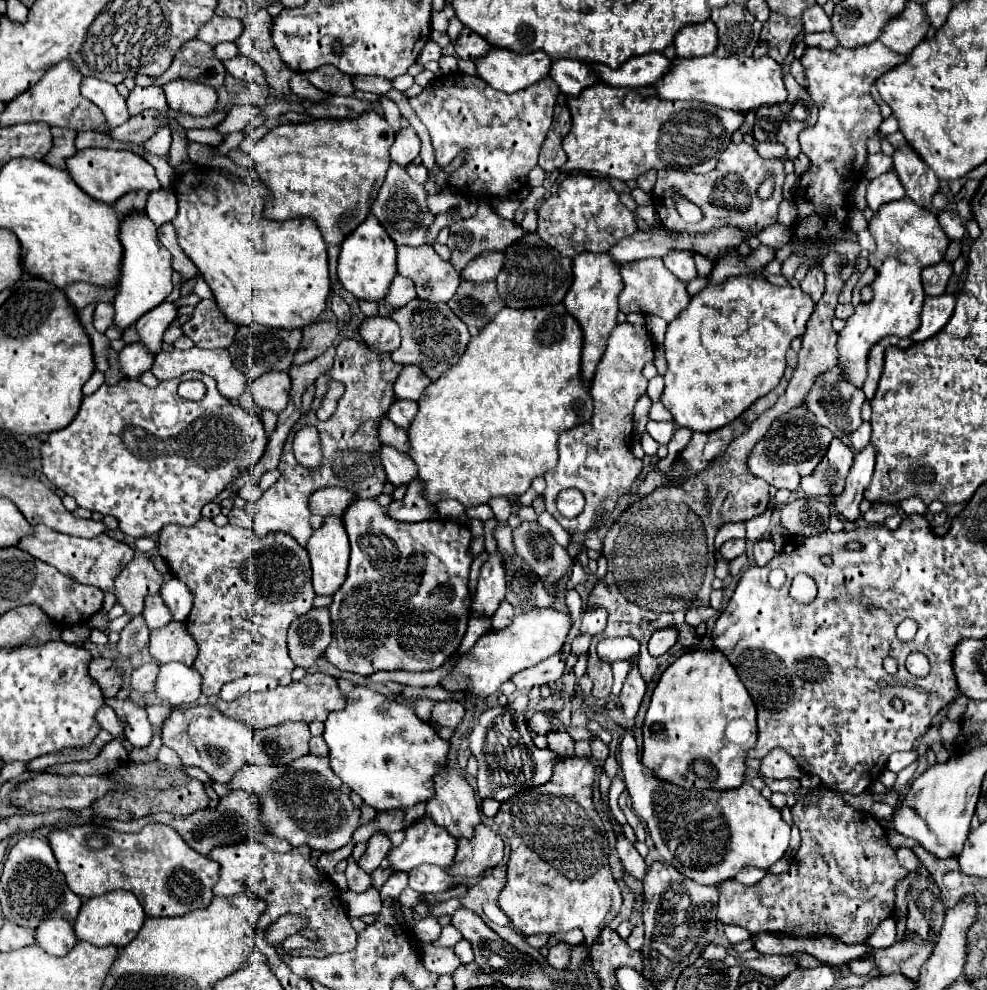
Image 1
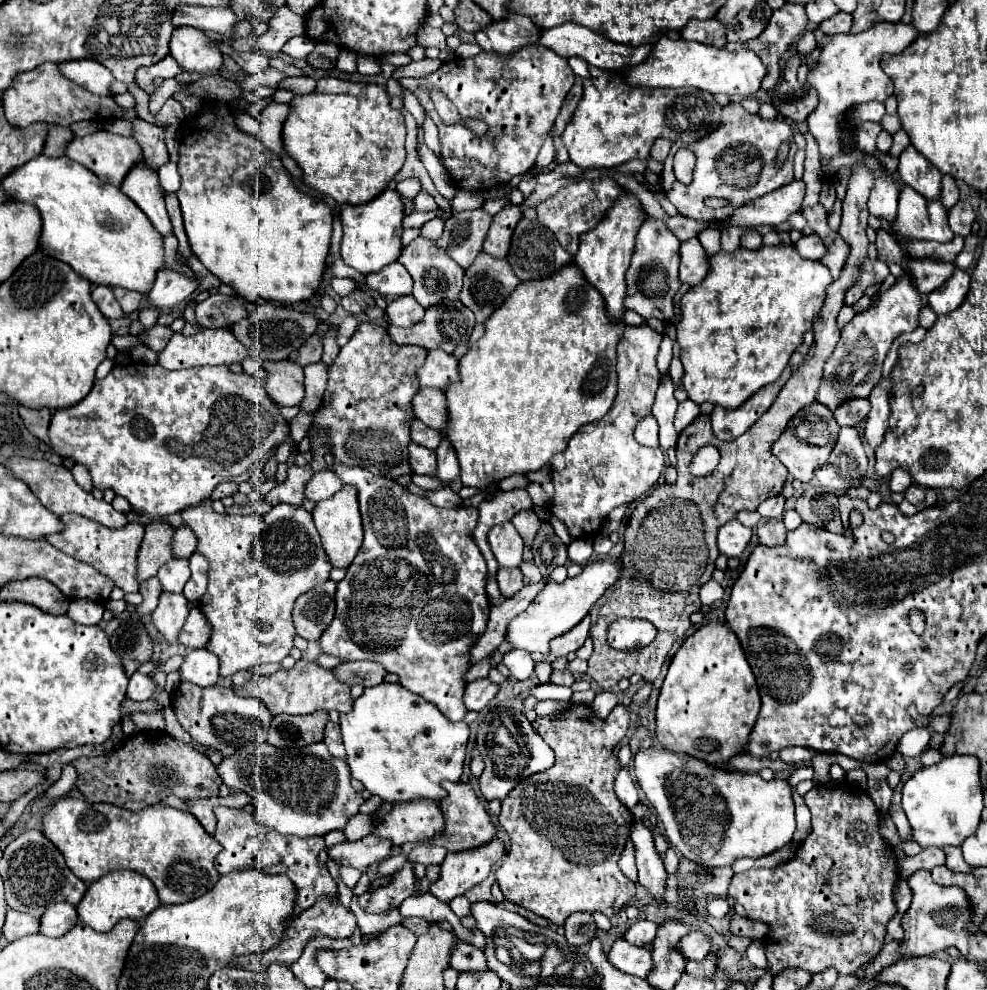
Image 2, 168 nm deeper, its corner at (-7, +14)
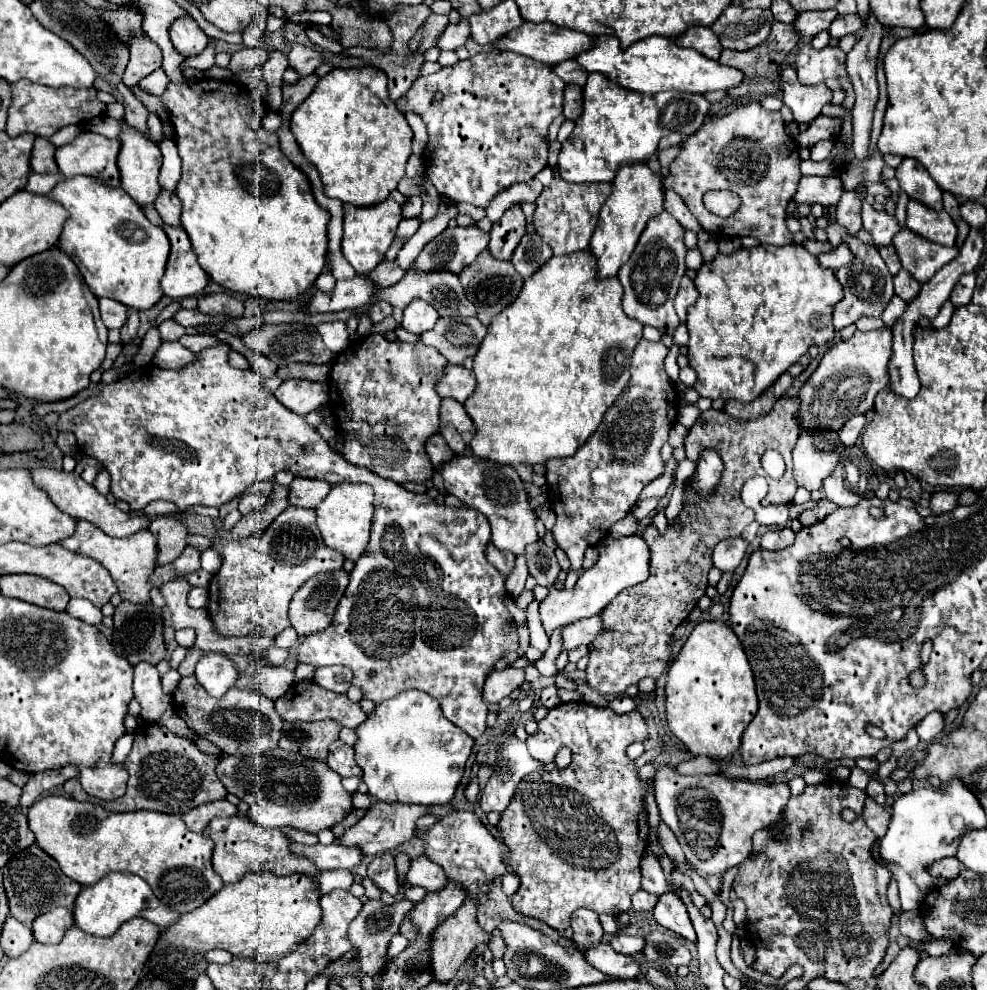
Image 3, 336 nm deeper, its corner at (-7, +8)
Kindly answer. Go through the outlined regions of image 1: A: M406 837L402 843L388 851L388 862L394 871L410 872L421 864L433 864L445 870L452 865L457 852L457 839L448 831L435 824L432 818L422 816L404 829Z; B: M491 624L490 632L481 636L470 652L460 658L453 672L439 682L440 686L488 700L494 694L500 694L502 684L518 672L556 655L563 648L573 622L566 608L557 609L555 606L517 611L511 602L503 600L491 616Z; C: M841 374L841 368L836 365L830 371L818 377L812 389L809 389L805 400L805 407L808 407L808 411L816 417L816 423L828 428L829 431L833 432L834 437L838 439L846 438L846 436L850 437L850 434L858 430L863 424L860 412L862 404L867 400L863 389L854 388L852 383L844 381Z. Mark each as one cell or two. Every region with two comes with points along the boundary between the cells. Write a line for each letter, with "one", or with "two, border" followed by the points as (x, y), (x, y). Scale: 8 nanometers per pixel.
A: one
B: two, border (517, 611), (505, 627), (498, 630), (492, 629)
C: one

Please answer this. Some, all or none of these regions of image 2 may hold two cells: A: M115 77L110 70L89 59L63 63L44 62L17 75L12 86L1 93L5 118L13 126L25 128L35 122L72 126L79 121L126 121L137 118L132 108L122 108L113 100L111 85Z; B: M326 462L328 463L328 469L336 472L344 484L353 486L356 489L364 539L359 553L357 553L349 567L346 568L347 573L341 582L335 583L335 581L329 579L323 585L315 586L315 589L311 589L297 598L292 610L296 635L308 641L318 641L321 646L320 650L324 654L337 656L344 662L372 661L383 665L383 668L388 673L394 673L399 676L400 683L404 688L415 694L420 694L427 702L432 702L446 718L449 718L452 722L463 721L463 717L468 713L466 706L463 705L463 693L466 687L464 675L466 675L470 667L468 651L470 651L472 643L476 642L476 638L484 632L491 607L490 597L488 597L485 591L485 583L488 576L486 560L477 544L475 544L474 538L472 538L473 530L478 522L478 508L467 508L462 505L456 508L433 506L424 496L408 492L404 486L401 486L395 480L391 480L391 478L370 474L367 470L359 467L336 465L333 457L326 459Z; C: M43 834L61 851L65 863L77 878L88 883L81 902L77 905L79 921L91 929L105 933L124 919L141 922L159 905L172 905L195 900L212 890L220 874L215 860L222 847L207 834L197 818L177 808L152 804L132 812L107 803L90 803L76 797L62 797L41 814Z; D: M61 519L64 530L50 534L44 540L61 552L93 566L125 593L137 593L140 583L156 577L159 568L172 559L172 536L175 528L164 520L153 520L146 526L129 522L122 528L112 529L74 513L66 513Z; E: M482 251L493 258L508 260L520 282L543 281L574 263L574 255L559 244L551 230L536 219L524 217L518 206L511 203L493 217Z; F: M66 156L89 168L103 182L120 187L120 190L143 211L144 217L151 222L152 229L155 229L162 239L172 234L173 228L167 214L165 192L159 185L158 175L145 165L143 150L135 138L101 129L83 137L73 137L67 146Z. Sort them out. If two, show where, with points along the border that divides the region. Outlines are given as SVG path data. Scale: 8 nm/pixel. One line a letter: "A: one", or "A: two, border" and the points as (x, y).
A: two, border (59, 63), (58, 66), (61, 72), (71, 80), (97, 95), (112, 96)
B: two, border (337, 583), (334, 592), (335, 609), (333, 616), (318, 641)
C: two, border (88, 883), (96, 880), (109, 870), (133, 869), (142, 873), (154, 885), (160, 904)
D: two, border (144, 526), (143, 537), (140, 541), (135, 560), (136, 580), (139, 583)
E: two, border (523, 216), (511, 234), (506, 258)
F: two, border (142, 160), (123, 178), (120, 187)

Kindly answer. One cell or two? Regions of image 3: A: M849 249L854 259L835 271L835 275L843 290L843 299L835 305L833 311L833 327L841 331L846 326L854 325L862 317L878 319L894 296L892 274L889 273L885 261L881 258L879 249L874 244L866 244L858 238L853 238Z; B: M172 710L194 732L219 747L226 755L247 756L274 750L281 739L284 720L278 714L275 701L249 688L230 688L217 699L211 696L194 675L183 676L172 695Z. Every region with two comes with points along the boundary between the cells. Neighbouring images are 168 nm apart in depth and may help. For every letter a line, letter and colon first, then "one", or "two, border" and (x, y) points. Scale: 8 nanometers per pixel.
A: one
B: one

